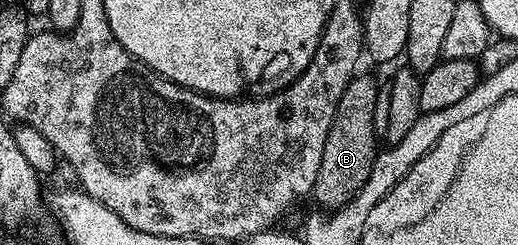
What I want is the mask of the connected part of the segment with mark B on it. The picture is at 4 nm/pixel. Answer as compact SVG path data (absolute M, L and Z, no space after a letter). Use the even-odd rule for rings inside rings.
M358 73L343 89L331 129L327 133L327 145L323 145L323 161L319 165L319 177L315 177L312 198L326 212L346 207L363 189L367 177L371 177L371 165L379 150L379 137L375 133L375 101L379 84L369 75Z

